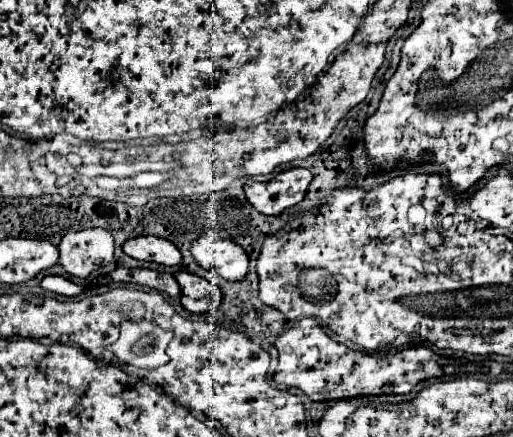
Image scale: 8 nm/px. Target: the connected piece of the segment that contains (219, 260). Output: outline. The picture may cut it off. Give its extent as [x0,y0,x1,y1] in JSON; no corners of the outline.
[191,232,249,280]

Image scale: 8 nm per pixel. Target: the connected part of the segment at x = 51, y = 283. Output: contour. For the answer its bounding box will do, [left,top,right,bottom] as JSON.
[41,276,79,296]

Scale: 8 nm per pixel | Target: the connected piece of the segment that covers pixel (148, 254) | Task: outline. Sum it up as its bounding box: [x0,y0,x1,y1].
[123,236,181,266]

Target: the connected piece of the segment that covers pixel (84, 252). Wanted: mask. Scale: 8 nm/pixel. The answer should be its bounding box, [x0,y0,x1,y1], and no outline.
[59,228,113,278]

